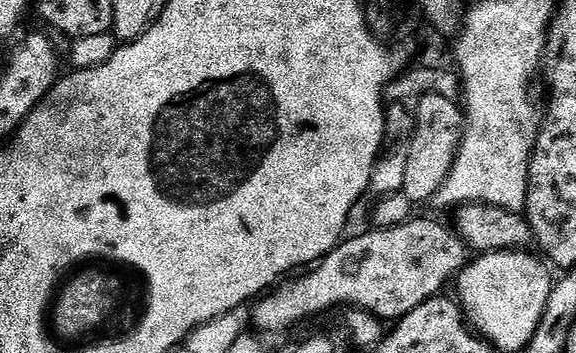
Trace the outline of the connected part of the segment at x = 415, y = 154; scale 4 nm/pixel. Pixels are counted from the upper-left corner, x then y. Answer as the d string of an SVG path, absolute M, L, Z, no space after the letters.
M427 95L413 107L413 130L409 135L409 161L405 164L405 185L402 193L412 205L436 198L445 185L459 156L465 130L465 111L456 100Z

